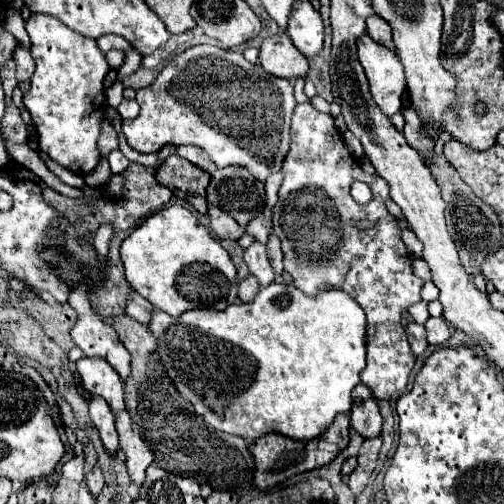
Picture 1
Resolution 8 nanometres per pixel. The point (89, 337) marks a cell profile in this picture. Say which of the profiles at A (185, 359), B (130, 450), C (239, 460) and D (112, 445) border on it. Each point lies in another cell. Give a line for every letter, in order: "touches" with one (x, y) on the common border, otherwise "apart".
A: apart
B: apart
C: touches (122, 345)
D: apart

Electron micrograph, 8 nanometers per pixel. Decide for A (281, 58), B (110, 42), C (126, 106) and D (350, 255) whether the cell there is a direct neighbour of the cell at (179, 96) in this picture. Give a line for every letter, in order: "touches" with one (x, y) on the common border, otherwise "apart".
A: touches (273, 75)
B: apart
C: touches (137, 115)
D: touches (289, 137)

